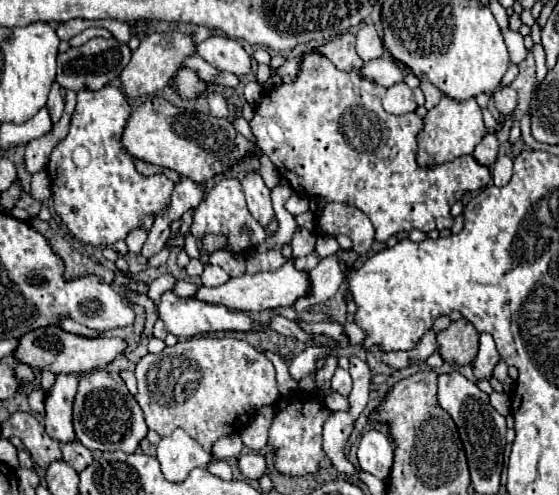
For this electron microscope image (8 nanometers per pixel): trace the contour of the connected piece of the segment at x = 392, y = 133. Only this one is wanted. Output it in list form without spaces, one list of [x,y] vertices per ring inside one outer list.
[[[310,54],[302,62],[302,70],[294,82],[282,84],[262,96],[250,120],[258,148],[272,160],[278,174],[284,176],[296,192],[322,196],[328,202],[344,202],[362,210],[376,228],[376,240],[386,242],[398,232],[418,228],[422,232],[452,228],[450,208],[466,192],[476,192],[488,186],[490,174],[472,156],[460,156],[454,162],[422,170],[416,164],[416,134],[422,128],[422,118],[414,112],[394,116],[382,108],[384,88],[364,80],[358,72],[338,70],[326,56]]]

